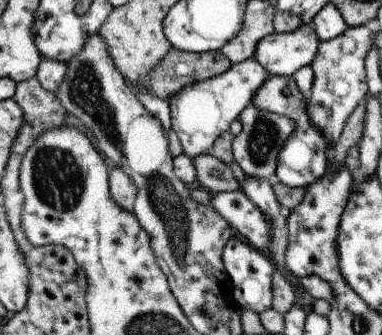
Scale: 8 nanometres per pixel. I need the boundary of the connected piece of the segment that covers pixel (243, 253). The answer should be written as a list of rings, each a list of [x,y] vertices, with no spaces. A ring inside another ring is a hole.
[[[231,237],[223,247],[222,261],[238,306],[247,307],[256,314],[272,308],[272,274],[276,266],[267,254],[249,243],[243,243],[240,239]]]

